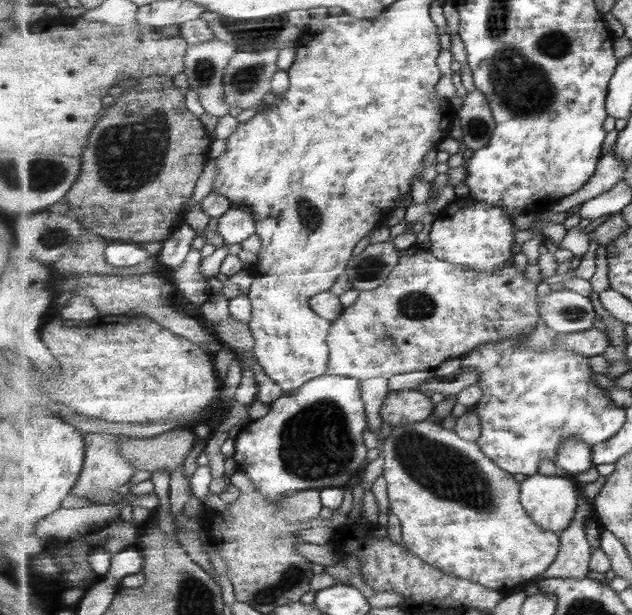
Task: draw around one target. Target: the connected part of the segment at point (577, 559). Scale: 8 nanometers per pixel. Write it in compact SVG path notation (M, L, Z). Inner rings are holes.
M566 474L574 481L579 492L580 502L575 519L568 530L561 532L563 550L559 559L544 572L544 578L586 577L590 574L595 548L588 539L588 523L595 514L595 505L585 495L584 485L576 477Z

